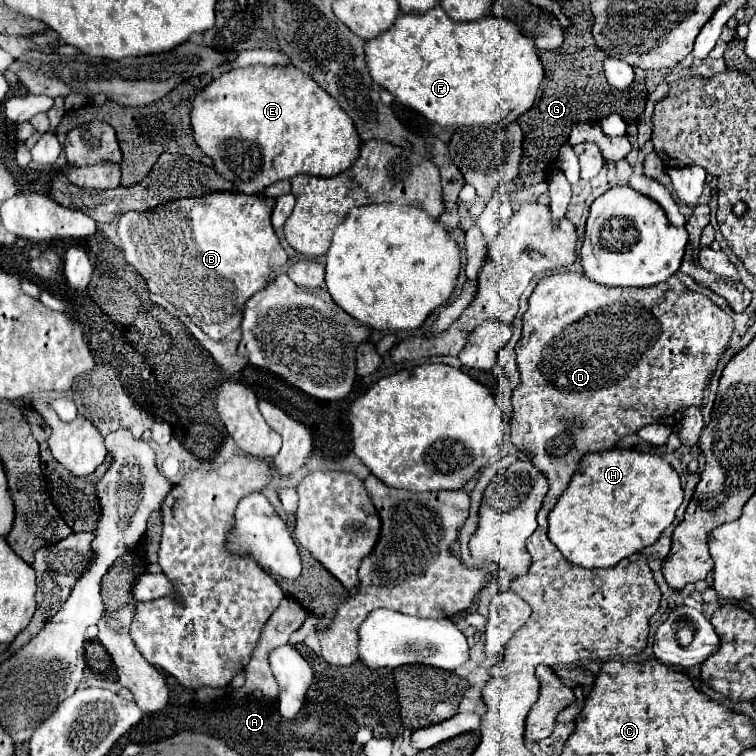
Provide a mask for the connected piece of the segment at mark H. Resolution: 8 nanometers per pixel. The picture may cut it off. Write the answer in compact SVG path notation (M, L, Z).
M609 449L603 453L589 453L575 471L569 487L559 497L549 513L551 543L579 567L611 567L621 559L653 545L661 533L673 523L675 511L683 501L683 489L677 471L661 457L629 449Z

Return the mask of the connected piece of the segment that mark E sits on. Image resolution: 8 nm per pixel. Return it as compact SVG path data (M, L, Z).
M249 65L231 69L217 75L195 99L191 101L191 129L197 147L213 159L215 171L231 181L239 193L259 195L265 187L281 179L291 179L299 173L317 177L335 177L353 165L359 157L361 139L353 121L339 109L339 103L327 95L321 85L315 85L301 69L293 65Z

